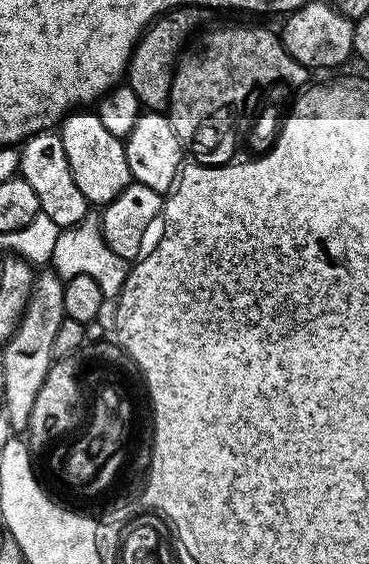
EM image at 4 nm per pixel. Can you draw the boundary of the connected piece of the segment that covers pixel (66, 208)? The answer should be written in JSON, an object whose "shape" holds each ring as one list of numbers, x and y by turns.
{"shape":[[58,132,37,133,22,142,18,150,20,167,18,174,27,180,39,198,41,213,47,215,59,228,77,225,89,215,89,204,71,175,71,169,63,148,63,141]]}

